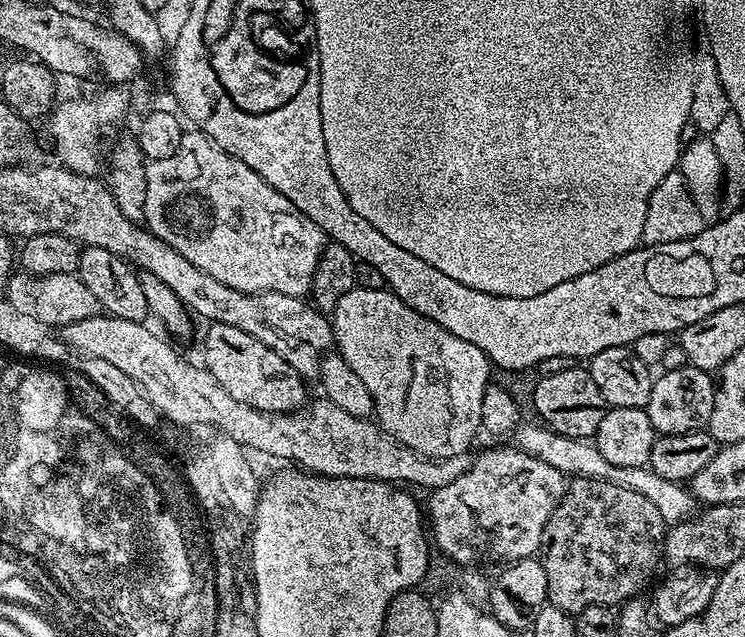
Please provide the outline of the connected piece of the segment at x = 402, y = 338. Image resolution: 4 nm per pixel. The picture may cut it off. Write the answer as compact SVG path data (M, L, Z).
M357 286L350 289L338 298L330 319L335 351L350 362L350 370L366 382L375 419L384 431L395 440L401 440L406 447L422 450L430 460L445 460L469 451L467 448L476 432L481 431L482 400L490 385L490 361L486 353L478 350L478 346L470 346L470 342L462 342L462 338L450 334L450 330L438 326L438 322L430 322L430 318L418 314L418 310L410 310L410 306L387 287L370 290Z

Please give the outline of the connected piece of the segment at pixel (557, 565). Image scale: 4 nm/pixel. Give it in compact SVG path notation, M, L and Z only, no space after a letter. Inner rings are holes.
M571 477L567 481L564 496L542 530L538 559L542 570L546 570L548 603L561 608L563 612L575 614L586 610L586 606L620 606L637 597L656 566L662 562L665 535L666 525L662 514L658 514L654 502L638 494L638 490L630 490L609 480Z

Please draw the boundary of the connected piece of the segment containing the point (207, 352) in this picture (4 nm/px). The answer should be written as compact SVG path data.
M209 323L207 328L202 364L210 375L218 378L222 390L238 398L238 402L246 402L246 406L254 406L254 410L263 412L295 412L304 407L306 381L286 358L282 358L282 354L234 326Z

